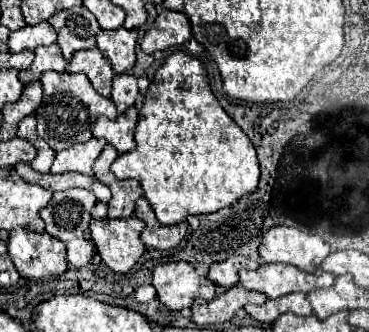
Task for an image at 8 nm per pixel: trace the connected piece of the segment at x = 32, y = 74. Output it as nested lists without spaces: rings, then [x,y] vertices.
[[[55,43],[49,45],[49,47],[37,47],[35,49],[35,61],[31,63],[29,69],[19,71],[19,79],[23,83],[39,81],[39,77],[41,77],[43,71],[53,69],[53,71],[59,71],[61,73],[61,71],[65,71],[65,67],[67,67],[67,61],[65,61],[61,49],[57,49]]]

